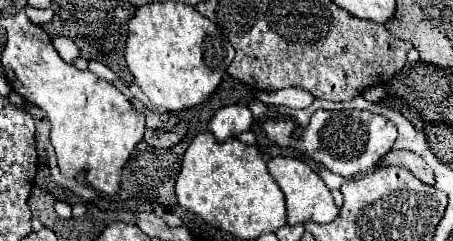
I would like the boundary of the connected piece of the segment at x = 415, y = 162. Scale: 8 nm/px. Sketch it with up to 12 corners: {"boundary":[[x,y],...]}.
{"boundary":[[391,150],[381,166],[405,166],[433,184],[433,170],[409,150]]}

